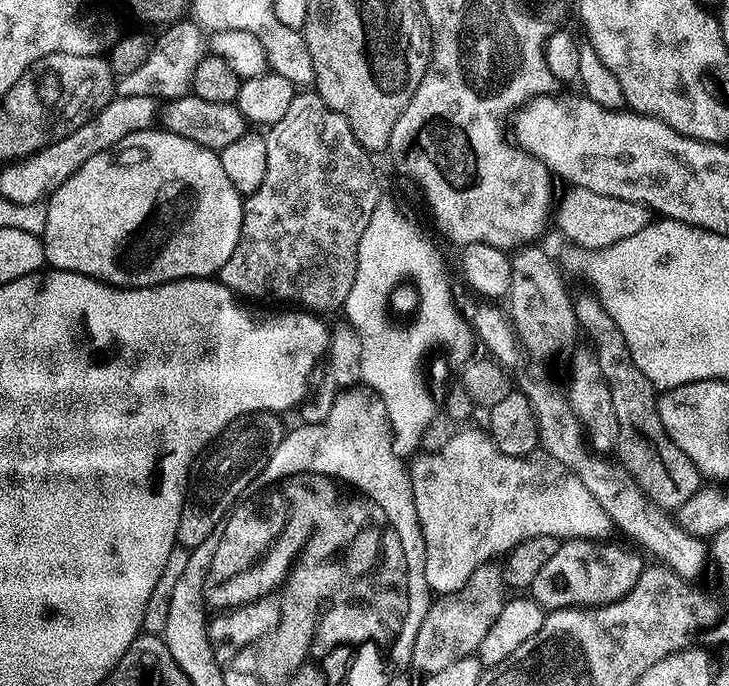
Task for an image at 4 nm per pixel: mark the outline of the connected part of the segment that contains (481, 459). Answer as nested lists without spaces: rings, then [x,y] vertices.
[[[464,427],[440,451],[423,453],[409,467],[415,513],[424,544],[424,573],[429,589],[437,595],[453,593],[469,581],[476,569],[495,561],[520,541],[530,537],[605,539],[613,523],[576,474],[549,456],[502,454],[483,429]]]

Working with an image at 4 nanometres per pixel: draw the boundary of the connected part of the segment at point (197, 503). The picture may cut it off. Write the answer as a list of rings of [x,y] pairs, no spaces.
[[[253,414],[241,416],[212,441],[210,447],[201,452],[193,464],[188,478],[188,490],[184,493],[184,514],[178,518],[178,534],[176,543],[181,548],[189,550],[202,546],[205,536],[212,532],[213,524],[219,524],[228,509],[240,499],[240,493],[246,490],[248,483],[258,475],[270,462],[274,450],[282,442],[286,431],[285,425],[280,425],[281,417],[276,414]]]

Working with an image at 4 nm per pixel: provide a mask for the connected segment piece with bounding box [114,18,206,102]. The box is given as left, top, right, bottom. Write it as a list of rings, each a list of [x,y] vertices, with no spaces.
[[[184,19],[179,24],[169,25],[163,29],[164,32],[159,37],[155,37],[150,58],[146,58],[145,64],[139,70],[133,70],[132,73],[119,77],[114,84],[116,96],[129,96],[130,98],[150,98],[157,102],[167,102],[176,100],[180,96],[189,95],[194,70],[198,70],[198,62],[206,55],[206,36],[200,33],[200,28],[196,24],[191,24],[191,19]]]

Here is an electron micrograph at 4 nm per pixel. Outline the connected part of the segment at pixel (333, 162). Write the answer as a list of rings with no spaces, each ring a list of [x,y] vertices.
[[[312,90],[297,91],[286,115],[267,129],[264,141],[266,178],[244,200],[238,246],[234,246],[234,254],[230,254],[226,266],[220,268],[218,279],[240,298],[269,292],[317,314],[343,309],[358,270],[358,242],[362,242],[374,206],[382,199],[373,157],[354,138],[346,118]]]

